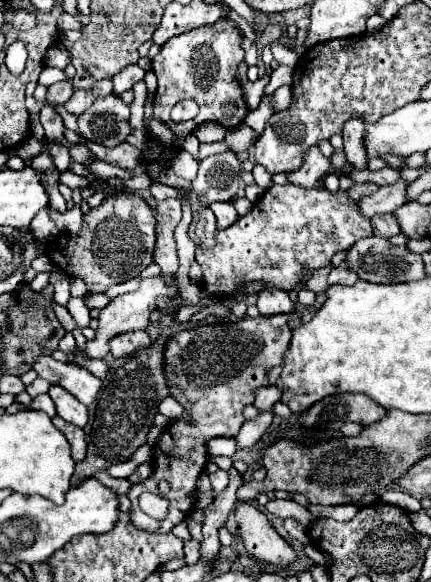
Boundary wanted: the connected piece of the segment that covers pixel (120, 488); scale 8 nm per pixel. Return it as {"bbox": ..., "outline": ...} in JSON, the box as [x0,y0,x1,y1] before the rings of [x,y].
{"bbox":[93,470,132,495],"outline":[[[106,470],[97,471],[93,477],[119,495],[126,494],[132,486],[128,479],[113,478]]]}

